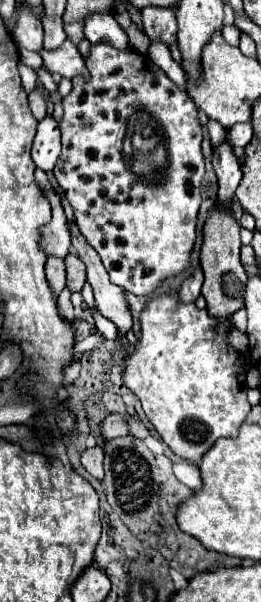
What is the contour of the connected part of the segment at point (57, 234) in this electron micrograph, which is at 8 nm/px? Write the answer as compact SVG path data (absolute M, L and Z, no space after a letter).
M39 168L35 170L35 180L41 186L43 194L49 198L49 204L51 204L51 210L53 210L51 222L41 226L41 230L39 230L39 234L41 234L39 246L47 256L65 258L69 254L71 234L69 234L69 228L67 228L67 218L65 218L63 206L59 202L59 196L53 192L53 188L47 180L47 174L43 170L39 170Z

